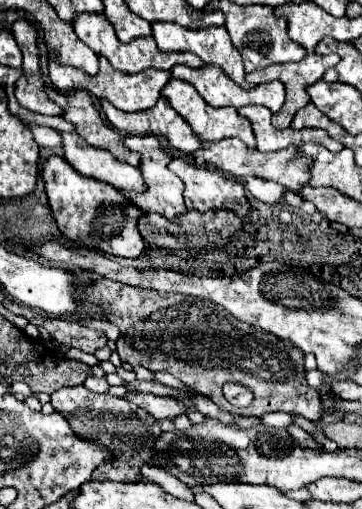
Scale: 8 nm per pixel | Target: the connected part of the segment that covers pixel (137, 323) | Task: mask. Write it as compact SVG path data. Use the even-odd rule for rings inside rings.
M107 278L95 280L83 302L99 304L107 320L121 330L121 338L117 340L121 362L141 364L153 372L171 372L183 384L213 400L221 410L241 416L289 412L313 422L319 422L325 414L321 394L305 380L305 354L291 342L237 320L213 302L187 294L127 286ZM229 380L253 390L255 400L251 406L235 408L223 398L221 386Z

